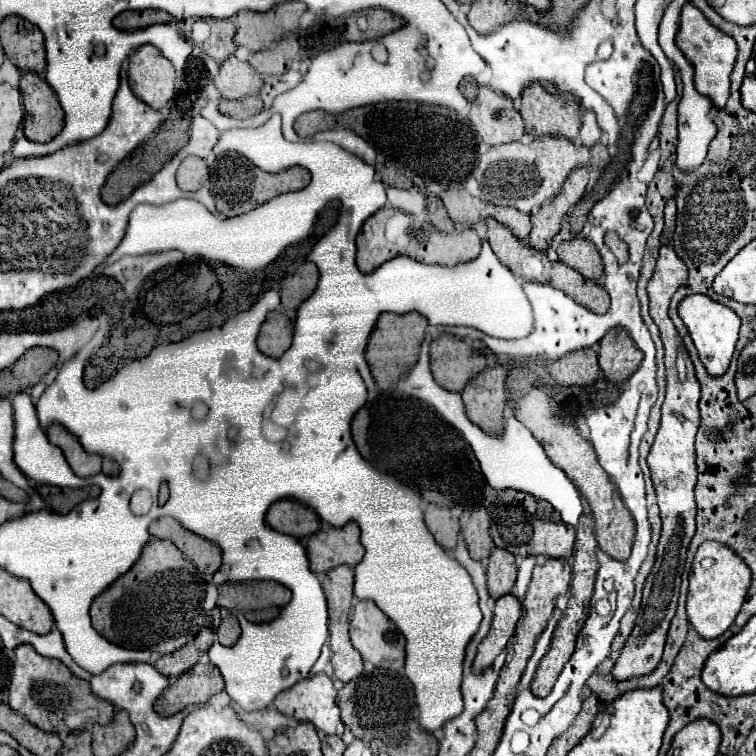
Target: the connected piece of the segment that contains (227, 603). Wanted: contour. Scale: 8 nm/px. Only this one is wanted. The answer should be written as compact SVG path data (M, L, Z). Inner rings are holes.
M240 581L224 583L218 587L218 605L238 611L254 611L272 605L286 605L290 601L290 589L276 581Z

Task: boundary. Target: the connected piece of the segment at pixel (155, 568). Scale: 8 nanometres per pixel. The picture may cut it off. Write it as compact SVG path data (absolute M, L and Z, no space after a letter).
M152 537L144 545L142 555L132 565L132 569L126 575L118 577L108 589L104 589L92 601L92 605L90 605L92 625L102 637L110 639L116 645L122 645L128 649L148 649L148 651L156 651L160 655L174 653L176 649L180 649L182 645L192 641L200 629L198 619L202 615L204 591L206 591L204 581L198 579L198 569L194 567L194 563L190 563L190 559L186 559L172 541Z

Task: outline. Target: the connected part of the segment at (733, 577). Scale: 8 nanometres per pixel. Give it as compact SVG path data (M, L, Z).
M712 541L702 543L692 563L690 591L686 601L686 613L692 629L704 639L720 637L734 623L734 617L738 615L744 603L748 587L750 587L750 571L734 551L730 551L722 543Z

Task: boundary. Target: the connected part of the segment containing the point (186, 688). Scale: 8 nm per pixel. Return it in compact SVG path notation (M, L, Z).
M196 663L190 671L182 673L174 685L168 685L156 699L154 711L162 717L170 717L190 703L206 703L212 695L224 689L224 679L212 663Z

